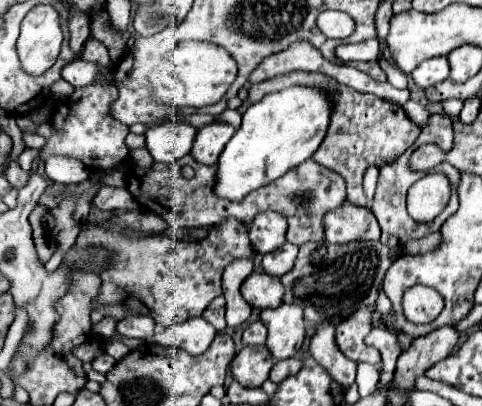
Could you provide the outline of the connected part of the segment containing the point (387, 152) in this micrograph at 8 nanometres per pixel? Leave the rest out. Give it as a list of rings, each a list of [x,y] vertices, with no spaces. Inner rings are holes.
[[[290,72],[290,74],[284,74],[284,76],[276,76],[272,80],[252,84],[248,88],[248,98],[244,100],[244,104],[248,108],[254,102],[258,102],[264,94],[270,94],[274,90],[284,90],[288,86],[310,86],[310,88],[320,88],[320,90],[330,94],[330,100],[332,100],[330,128],[326,132],[324,142],[316,150],[316,156],[312,156],[312,158],[318,164],[338,172],[346,180],[350,202],[368,204],[364,190],[362,190],[364,172],[370,166],[380,168],[380,166],[396,160],[398,156],[402,156],[418,140],[420,126],[412,124],[412,120],[408,120],[408,116],[406,116],[406,112],[400,104],[382,100],[374,94],[356,92],[356,90],[346,88],[346,86],[338,84],[336,80],[332,80],[324,74],[318,74],[318,72]]]

